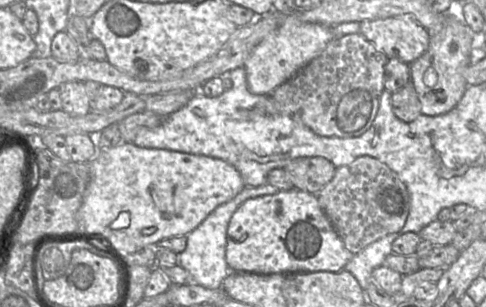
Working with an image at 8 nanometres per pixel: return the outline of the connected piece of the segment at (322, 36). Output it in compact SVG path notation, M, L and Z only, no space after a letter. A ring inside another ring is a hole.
M295 15L287 16L284 23L267 35L246 60L243 67L249 91L255 95L270 95L317 58L333 39L332 27L303 22Z

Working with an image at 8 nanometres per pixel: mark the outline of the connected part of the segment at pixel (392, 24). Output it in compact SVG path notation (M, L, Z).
M405 16L365 20L360 23L359 33L388 59L397 58L407 64L428 50L431 37L418 21Z

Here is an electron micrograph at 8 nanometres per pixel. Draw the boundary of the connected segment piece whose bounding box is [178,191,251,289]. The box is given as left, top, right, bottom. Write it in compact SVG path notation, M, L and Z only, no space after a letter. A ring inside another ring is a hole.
M241 191L233 200L213 210L198 227L187 235L187 245L185 250L178 255L178 264L188 271L194 283L207 289L220 289L227 275L235 272L228 267L225 257L227 229L235 211L250 195Z

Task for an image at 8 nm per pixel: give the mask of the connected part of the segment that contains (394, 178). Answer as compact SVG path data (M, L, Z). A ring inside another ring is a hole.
M370 156L358 157L351 164L337 168L332 180L316 195L321 209L353 255L372 242L400 231L410 211L410 196L405 184L387 165Z

